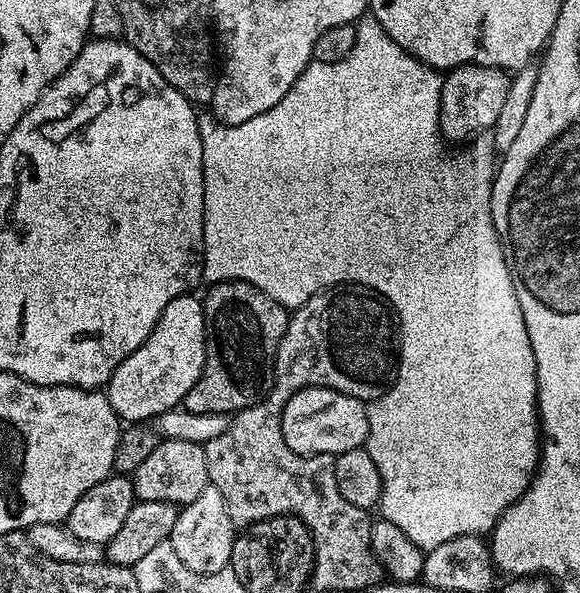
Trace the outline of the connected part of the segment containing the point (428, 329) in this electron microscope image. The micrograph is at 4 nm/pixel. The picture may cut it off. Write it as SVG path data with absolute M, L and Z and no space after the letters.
M368 16L356 26L354 48L337 62L313 60L294 80L290 92L262 116L237 126L225 126L215 117L200 118L202 168L204 169L204 277L208 284L248 282L266 292L278 304L295 308L306 304L320 290L330 286L366 286L387 298L398 319L398 373L394 384L380 398L367 403L370 432L366 449L370 460L382 476L382 492L378 503L380 518L390 520L410 536L422 551L438 548L454 536L487 535L504 511L524 495L538 465L542 435L536 408L536 361L530 348L530 336L522 320L522 308L514 292L512 277L500 247L500 237L492 219L492 181L496 179L498 154L493 139L480 136L469 141L466 148L447 154L440 133L440 97L444 83L441 71L419 62Z

